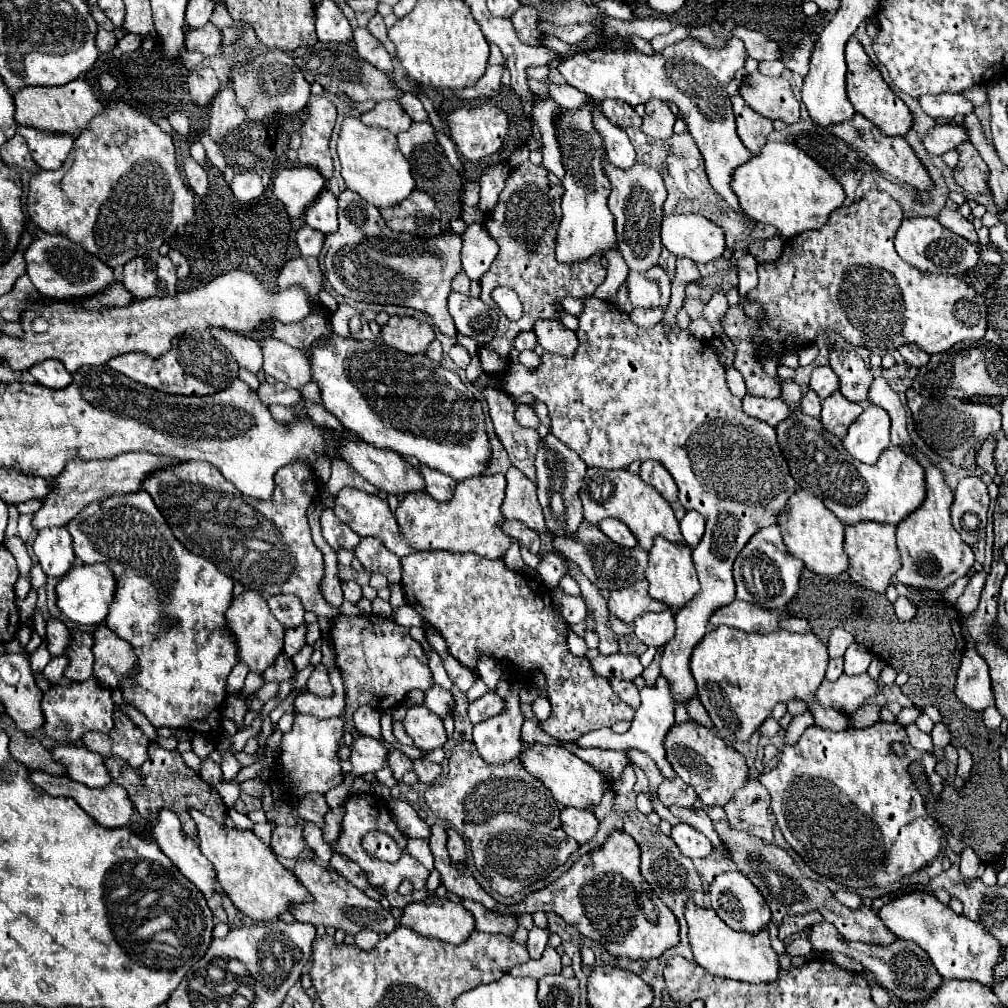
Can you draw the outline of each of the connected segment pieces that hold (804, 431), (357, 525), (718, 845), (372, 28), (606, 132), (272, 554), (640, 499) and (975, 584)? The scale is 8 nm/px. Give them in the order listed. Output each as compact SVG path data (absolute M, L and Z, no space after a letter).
M766 355L762 357L762 364L766 373L780 381L780 399L794 411L790 419L776 425L776 435L782 455L788 461L790 473L794 475L798 487L820 497L844 525L854 525L858 521L880 521L896 525L914 509L918 509L926 495L924 469L918 467L918 461L894 445L890 445L874 465L856 461L846 451L840 437L826 433L820 419L802 413L802 387L792 379L778 377L778 359L774 355Z
M344 487L338 495L336 495L336 501L334 501L334 515L344 523L348 525L356 535L360 537L378 537L384 547L388 551L392 551L396 557L406 557L410 553L414 553L416 549L410 547L406 543L406 539L402 537L400 533L400 527L388 507L388 501L386 499L380 499L378 495L368 495L364 491L358 491L358 489L350 489L350 487Z
M670 807L670 811L672 811L672 815L674 815L674 817L678 817L682 823L688 823L688 825L690 825L690 827L694 827L696 831L702 831L702 833L710 839L710 843L714 843L714 849L720 849L720 851L722 851L722 855L724 855L724 857L728 857L728 851L724 851L722 841L718 839L718 833L714 831L712 819L708 817L708 813L706 813L704 809L694 809L694 807L690 807L690 809Z
M376 13L370 21L368 21L368 25L366 25L366 29L386 47L386 51L390 53L390 55L394 55L394 47L392 47L392 43L390 43L390 39L388 39L388 35L386 35L386 25L384 25L384 19L382 19L382 15L380 13Z
M600 109L594 111L594 127L598 129L598 133L604 139L604 145L606 145L606 151L608 151L608 161L614 163L614 167L620 167L620 169L634 167L636 151L634 151L628 135L626 135L626 131L612 125L600 113Z
M186 461L182 465L170 467L170 471L158 471L150 479L144 481L144 489L154 499L156 507L168 521L174 537L178 537L184 547L192 553L200 553L210 559L222 573L230 575L230 579L244 585L244 591L258 591L262 597L292 593L298 595L304 609L312 611L318 617L336 617L338 609L332 607L320 593L320 581L324 577L324 555L312 541L312 533L306 519L306 509L318 497L318 477L314 471L302 463L286 465L276 473L276 491L272 501L246 499L232 483L222 479L222 473L214 469L210 463L202 461Z
M588 469L584 483L580 487L580 499L584 505L584 519L598 525L602 519L614 517L622 521L632 535L636 537L638 545L650 553L650 547L656 537L664 537L676 545L684 545L682 533L680 533L680 523L674 517L672 507L654 491L654 487L642 483L638 475L632 475L630 471L606 471L606 469Z
M986 571L976 573L976 575L968 581L964 593L962 593L960 599L956 601L956 609L958 609L962 615L970 615L970 611L974 611L974 607L978 607L978 599L980 599L980 593L982 593L984 583L986 583Z

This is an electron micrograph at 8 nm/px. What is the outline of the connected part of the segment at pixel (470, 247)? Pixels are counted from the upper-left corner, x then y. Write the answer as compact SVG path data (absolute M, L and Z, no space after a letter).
M474 223L462 235L462 271L470 281L478 281L498 253L498 245L488 237L480 223Z

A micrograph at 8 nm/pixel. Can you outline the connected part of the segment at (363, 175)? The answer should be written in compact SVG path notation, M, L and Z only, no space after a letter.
M354 117L344 119L338 137L338 157L342 165L342 177L348 189L358 193L364 201L376 205L378 209L404 201L416 189L410 163L400 153L396 135L392 135L386 129L366 127L360 119Z

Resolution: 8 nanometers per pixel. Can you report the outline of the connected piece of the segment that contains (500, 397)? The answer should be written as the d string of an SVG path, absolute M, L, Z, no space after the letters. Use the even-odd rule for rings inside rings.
M486 389L484 397L490 407L494 431L498 435L498 439L502 441L504 449L508 451L510 463L514 467L518 467L520 471L524 471L524 475L528 475L530 481L538 483L536 467L534 467L534 455L538 449L538 443L542 441L538 431L536 429L522 429L516 425L516 421L514 421L516 403L504 391Z

